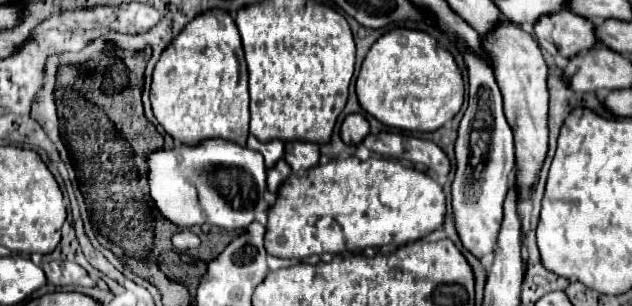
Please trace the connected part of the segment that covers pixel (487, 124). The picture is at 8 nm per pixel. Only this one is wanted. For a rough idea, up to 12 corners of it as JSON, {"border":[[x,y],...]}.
{"border":[[463,56],[469,106],[451,182],[463,248],[495,252],[513,132],[493,70]]}

